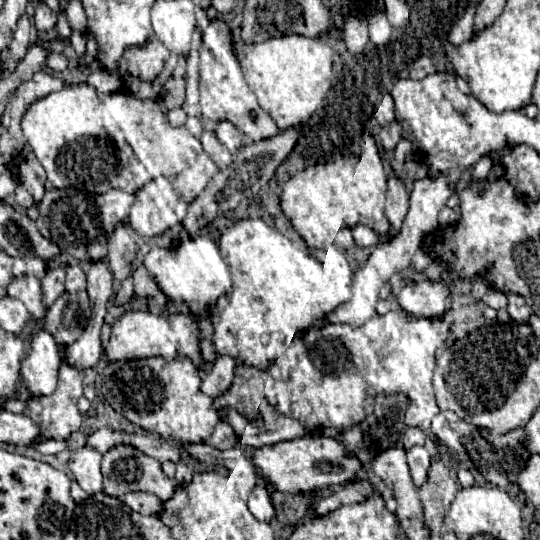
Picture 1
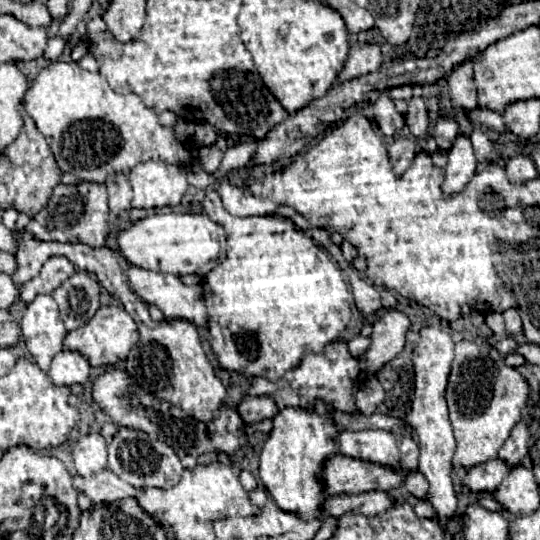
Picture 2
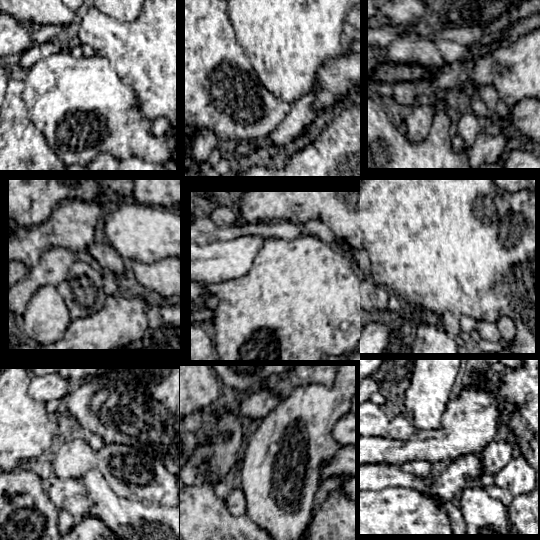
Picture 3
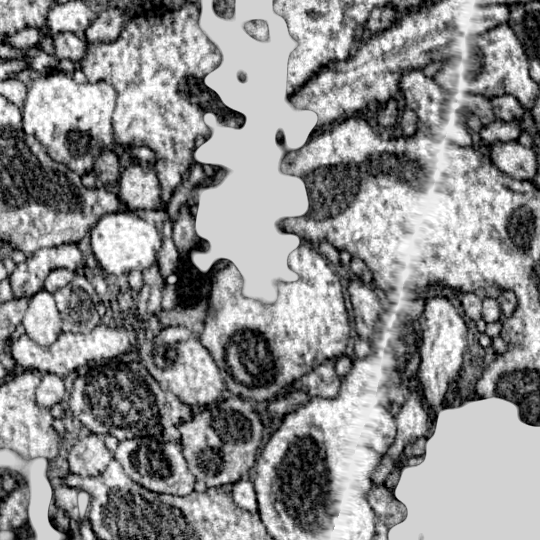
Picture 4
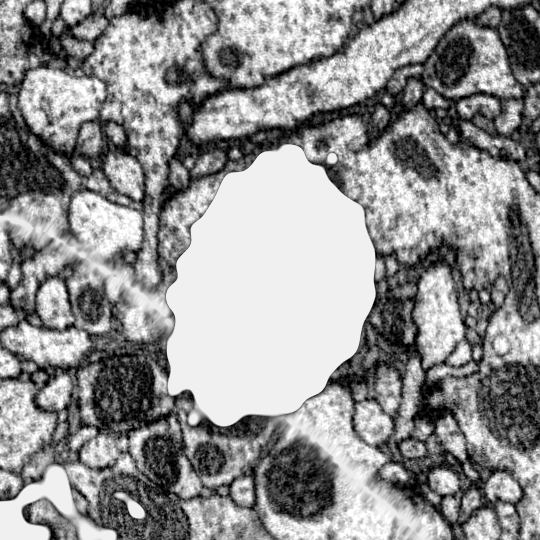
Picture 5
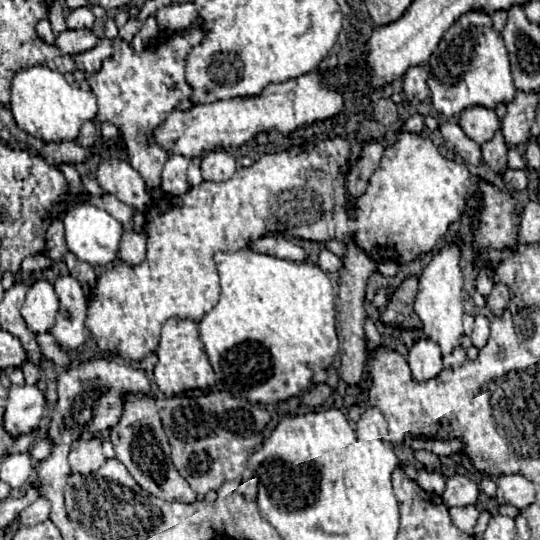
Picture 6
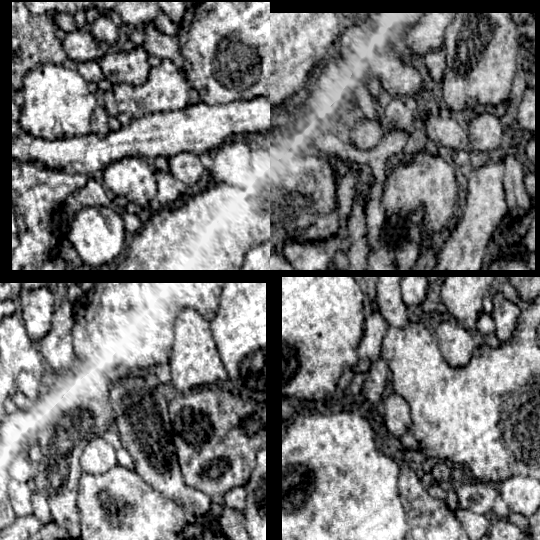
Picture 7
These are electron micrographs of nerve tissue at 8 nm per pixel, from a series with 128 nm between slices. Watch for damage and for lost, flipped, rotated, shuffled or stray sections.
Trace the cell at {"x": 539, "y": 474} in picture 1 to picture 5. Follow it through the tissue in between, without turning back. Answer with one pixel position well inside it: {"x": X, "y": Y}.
{"x": 502, "y": 488}

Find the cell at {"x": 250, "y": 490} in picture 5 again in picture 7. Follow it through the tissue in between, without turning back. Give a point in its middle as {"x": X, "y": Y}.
{"x": 236, "y": 499}

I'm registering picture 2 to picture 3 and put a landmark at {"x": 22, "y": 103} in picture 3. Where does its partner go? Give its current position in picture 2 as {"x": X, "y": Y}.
{"x": 25, "y": 116}

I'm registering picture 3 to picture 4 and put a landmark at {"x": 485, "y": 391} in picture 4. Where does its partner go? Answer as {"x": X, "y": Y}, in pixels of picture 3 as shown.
{"x": 483, "y": 398}

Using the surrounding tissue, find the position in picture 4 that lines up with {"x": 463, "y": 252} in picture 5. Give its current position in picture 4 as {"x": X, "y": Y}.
{"x": 471, "y": 260}

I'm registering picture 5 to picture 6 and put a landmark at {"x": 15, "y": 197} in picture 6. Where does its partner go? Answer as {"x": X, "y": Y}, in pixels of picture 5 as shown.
{"x": 11, "y": 181}

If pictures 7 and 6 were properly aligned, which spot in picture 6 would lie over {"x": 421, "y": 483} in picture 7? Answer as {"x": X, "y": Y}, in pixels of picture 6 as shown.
{"x": 413, "y": 478}

